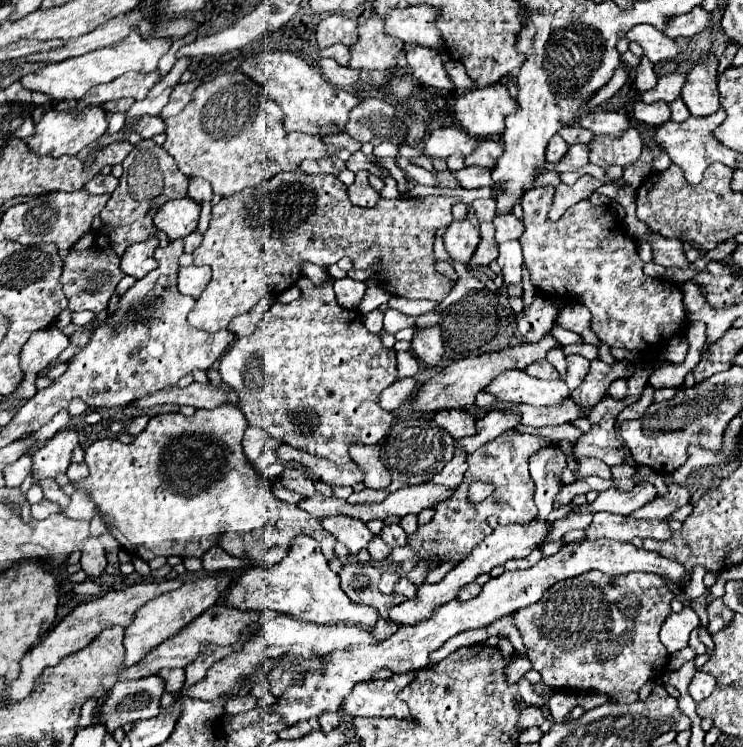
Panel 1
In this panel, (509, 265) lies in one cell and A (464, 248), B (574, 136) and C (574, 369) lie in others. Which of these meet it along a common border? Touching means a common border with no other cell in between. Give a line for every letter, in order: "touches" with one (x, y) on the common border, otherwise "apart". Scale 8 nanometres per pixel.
A: apart
B: apart
C: apart

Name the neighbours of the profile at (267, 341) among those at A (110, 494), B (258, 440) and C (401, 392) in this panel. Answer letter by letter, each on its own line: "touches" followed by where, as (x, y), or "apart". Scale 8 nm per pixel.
A: touches (243, 415)
B: touches (261, 428)
C: touches (378, 396)

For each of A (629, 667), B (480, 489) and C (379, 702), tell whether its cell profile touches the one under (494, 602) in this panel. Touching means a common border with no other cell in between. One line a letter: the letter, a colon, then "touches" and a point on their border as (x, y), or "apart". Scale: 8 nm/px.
A: touches (586, 572)
B: apart
C: touches (351, 689)

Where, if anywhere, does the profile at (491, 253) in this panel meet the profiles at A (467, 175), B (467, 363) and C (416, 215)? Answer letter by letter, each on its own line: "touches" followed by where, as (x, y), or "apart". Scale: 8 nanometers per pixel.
A: apart
B: apart
C: apart

